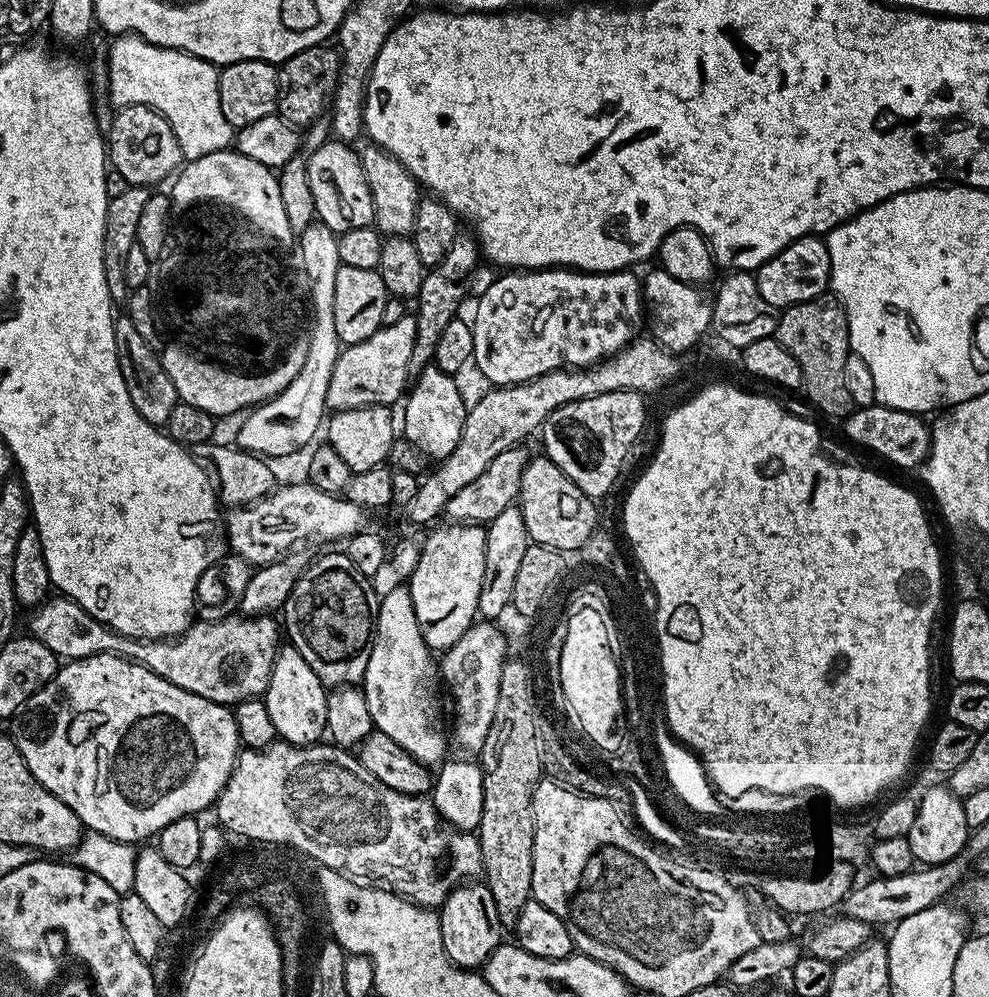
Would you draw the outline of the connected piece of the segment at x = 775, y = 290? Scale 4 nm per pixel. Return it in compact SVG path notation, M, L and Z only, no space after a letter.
M819 235L803 236L793 244L785 246L778 254L774 254L774 258L757 268L754 275L762 298L766 298L766 302L770 302L770 306L778 310L786 309L791 304L801 304L823 297L829 291L832 279L828 245Z

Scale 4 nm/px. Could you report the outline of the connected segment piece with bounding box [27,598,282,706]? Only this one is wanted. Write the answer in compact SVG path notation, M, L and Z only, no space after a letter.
M49 598L39 605L31 613L32 621L27 628L33 638L45 644L58 658L81 660L103 652L127 656L129 660L166 678L166 682L174 682L174 686L190 690L190 694L229 706L263 697L268 690L272 667L282 644L281 629L278 624L276 629L271 615L254 617L235 614L225 620L197 619L188 625L181 636L170 640L131 640L129 636L120 636L86 614L86 610L73 600L59 599Z

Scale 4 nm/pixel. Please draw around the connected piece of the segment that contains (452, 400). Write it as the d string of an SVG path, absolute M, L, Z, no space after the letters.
M429 366L415 377L404 404L404 430L402 436L411 442L421 456L433 462L445 460L458 446L462 438L462 426L466 422L469 405L464 404L464 396L449 373L438 367Z

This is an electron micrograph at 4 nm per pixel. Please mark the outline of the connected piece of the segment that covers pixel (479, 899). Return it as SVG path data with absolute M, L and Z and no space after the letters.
M468 882L459 888L453 888L452 893L444 900L438 915L442 930L442 946L457 968L479 969L502 943L502 925L487 883Z

